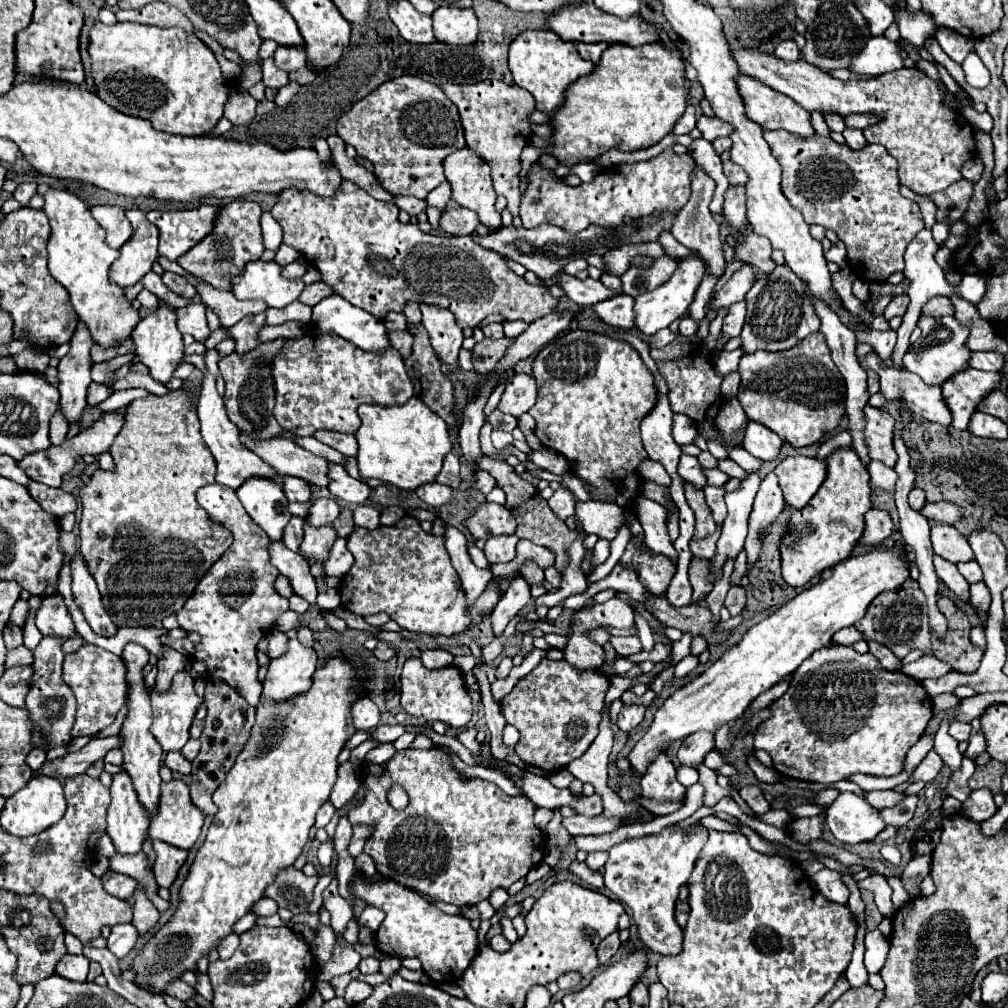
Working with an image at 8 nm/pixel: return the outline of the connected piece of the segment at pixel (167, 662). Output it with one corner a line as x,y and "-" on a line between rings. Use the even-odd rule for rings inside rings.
162,648
164,656
158,660
158,676
156,676
156,684
154,684
154,692
164,692
170,690
170,682
174,678
176,672
186,668
188,658
172,648

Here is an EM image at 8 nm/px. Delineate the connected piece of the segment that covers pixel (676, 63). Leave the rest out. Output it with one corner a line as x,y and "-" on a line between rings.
650,42
638,48
626,44
608,44
598,66
586,78
574,82
570,90
566,90
564,106
558,108
552,116
552,126
556,132
552,136
552,146
548,152
556,156
560,164
572,166
576,162
590,162
594,160
594,156
600,156
612,146
618,146
620,150
638,150
660,142
682,118
690,100
684,66
686,60
682,58
682,54
668,48
664,42

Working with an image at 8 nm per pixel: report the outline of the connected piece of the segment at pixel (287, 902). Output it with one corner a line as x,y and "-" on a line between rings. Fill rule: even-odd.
294,866
282,870
272,886
266,888
266,896
274,898
280,908
288,908
292,914
304,914
310,908
314,886
318,876
306,876

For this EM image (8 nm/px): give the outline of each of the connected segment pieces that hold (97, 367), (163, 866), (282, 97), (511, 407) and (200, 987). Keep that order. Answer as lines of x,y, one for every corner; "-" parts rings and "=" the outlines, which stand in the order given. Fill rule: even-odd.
128,353
123,356
117,356
109,361
95,363
91,368
91,378
94,382
102,383
104,377
111,372
114,372
121,366
128,363
134,357
134,353
=
152,840
152,846
154,846
154,852
156,852
156,862
152,866
152,870
156,874
156,882
158,882
158,886
170,888
170,884
174,882
182,862
186,860
188,852
178,850
176,846
170,846
170,844
158,842
158,840
=
290,81
286,86
279,89
279,92
274,100
277,106
286,106
290,100
297,94
301,86
295,82
=
514,374
506,382
506,390
504,390
502,400
498,404
498,410
518,418
518,416
522,416
524,412
528,412
534,406
536,392
538,392
538,388
536,388
536,382
534,382
532,376
=
196,972
196,976
198,976
196,992
198,992
200,996
204,996
208,1002
212,1002
212,998
214,998
214,992
212,992
212,986
210,986
210,980
208,980
208,976
206,976
206,974
198,974
198,972

